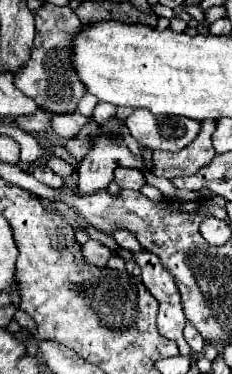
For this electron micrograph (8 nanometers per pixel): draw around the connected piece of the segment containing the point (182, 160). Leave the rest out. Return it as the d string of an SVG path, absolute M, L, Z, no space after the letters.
M216 120L202 122L200 134L180 152L154 152L154 174L164 178L178 178L178 176L190 176L198 172L204 164L208 164L214 158L212 148L212 134L216 128Z

